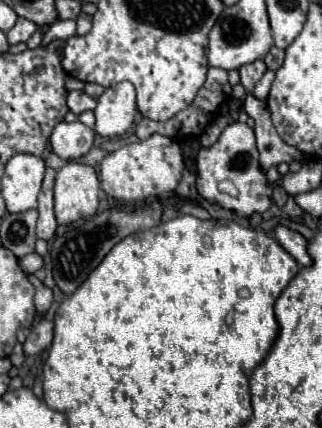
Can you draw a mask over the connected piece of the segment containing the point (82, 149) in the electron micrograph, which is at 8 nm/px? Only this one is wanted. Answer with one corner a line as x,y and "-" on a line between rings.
79,120
67,124
59,122
51,134
53,152
63,160
81,160
93,146
93,128
81,124

